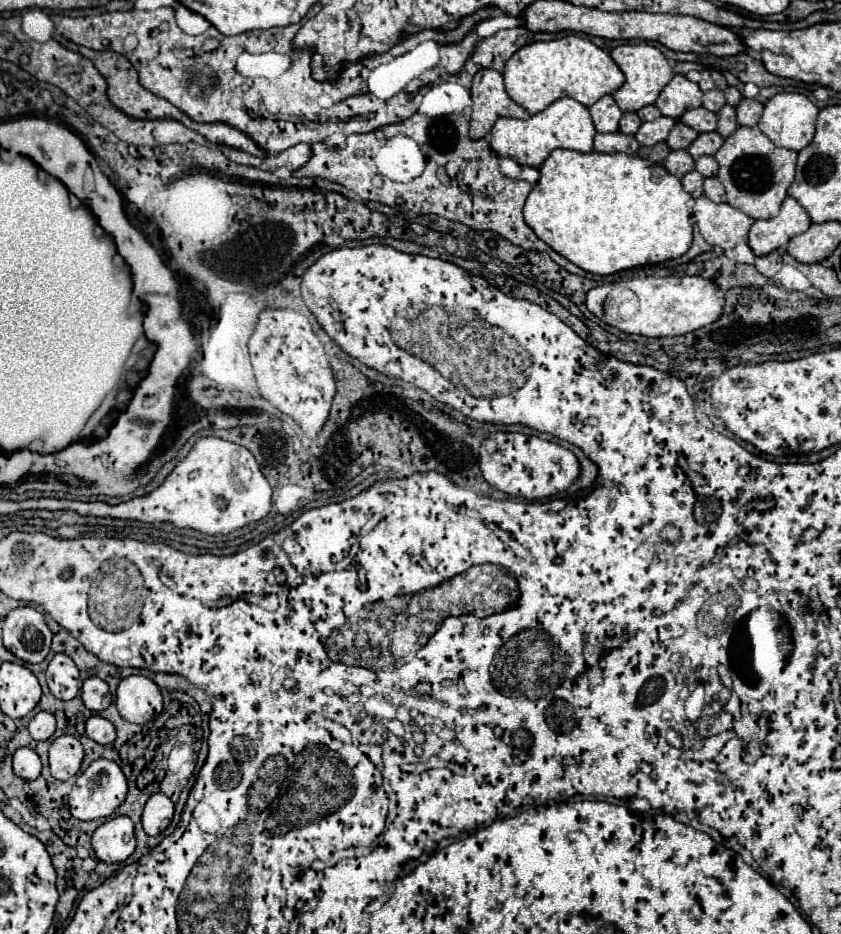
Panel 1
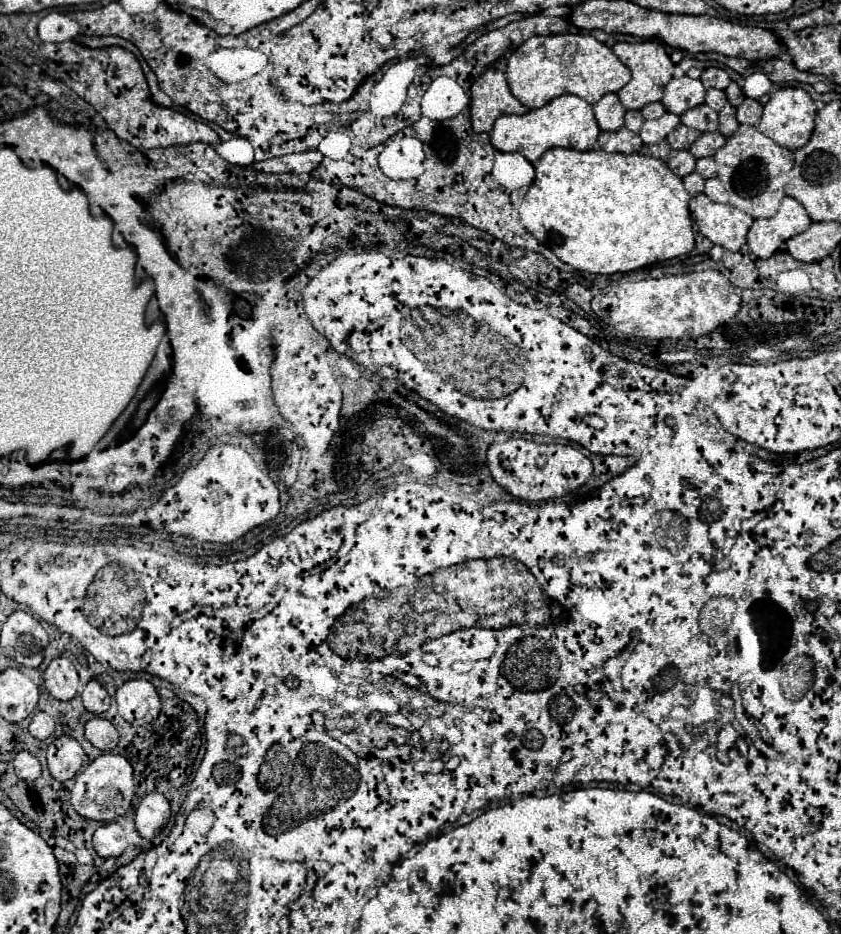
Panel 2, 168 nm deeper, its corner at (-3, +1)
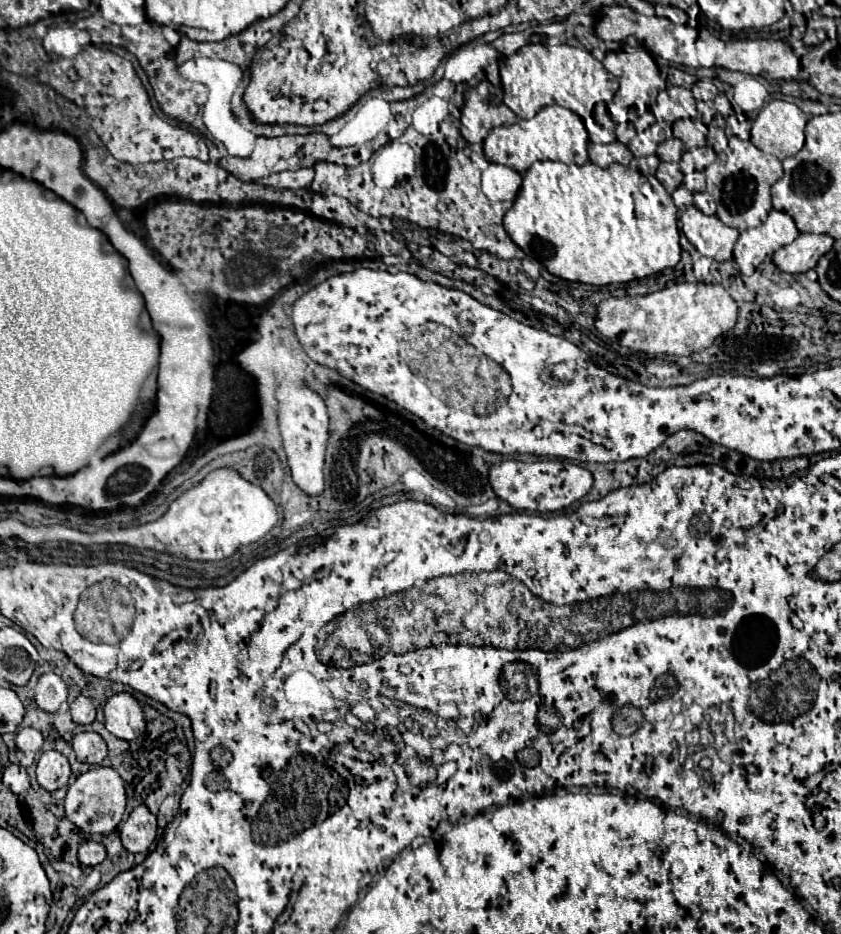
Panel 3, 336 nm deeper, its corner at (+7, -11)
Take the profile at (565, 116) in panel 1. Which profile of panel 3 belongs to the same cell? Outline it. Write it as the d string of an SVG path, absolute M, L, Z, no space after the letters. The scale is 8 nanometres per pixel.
M549 105L543 107L533 119L527 121L517 121L513 125L503 125L495 127L487 139L483 141L485 157L491 163L501 163L507 165L519 173L525 173L537 159L551 159L551 161L561 161L561 163L575 163L583 165L589 161L587 157L587 145L589 145L589 135L587 129L581 121L579 115L573 111L559 107L559 105Z

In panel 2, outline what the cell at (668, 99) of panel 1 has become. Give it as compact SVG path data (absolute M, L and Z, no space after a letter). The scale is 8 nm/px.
M687 75L671 79L663 90L661 103L667 111L681 115L691 107L705 103L706 89L699 79L691 79Z

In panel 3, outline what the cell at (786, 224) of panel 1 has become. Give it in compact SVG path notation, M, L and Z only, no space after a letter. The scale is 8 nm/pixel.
M769 211L769 217L763 225L741 231L733 259L739 265L741 275L753 275L753 271L779 247L793 243L799 237L799 229L795 221L783 211Z

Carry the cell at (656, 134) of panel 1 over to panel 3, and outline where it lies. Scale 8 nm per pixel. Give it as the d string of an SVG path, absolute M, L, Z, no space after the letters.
M655 122L648 129L633 135L633 143L627 147L635 157L646 157L656 153L657 146L666 140L661 126Z

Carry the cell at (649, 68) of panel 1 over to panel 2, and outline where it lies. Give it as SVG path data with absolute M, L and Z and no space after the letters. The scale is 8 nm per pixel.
M637 41L637 43L615 43L613 45L615 55L631 69L631 81L617 92L617 96L621 99L621 103L625 105L625 109L640 110L643 105L653 103L653 101L661 101L663 97L663 89L665 85L671 81L673 77L673 69L675 64L661 43L657 41Z

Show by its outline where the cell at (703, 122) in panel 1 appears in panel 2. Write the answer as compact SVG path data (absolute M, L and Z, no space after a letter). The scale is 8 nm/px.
M697 105L697 107L693 107L681 115L681 123L697 129L701 133L717 131L718 113L715 113L709 105Z

